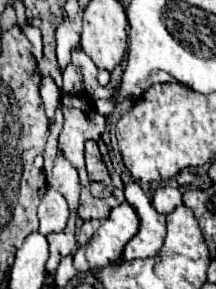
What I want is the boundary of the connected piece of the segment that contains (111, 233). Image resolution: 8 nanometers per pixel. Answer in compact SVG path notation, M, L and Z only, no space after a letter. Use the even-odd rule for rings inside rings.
M128 202L110 210L110 216L94 232L88 244L80 246L72 256L74 268L78 272L90 272L108 264L114 264L122 258L126 242L138 232L140 218Z

